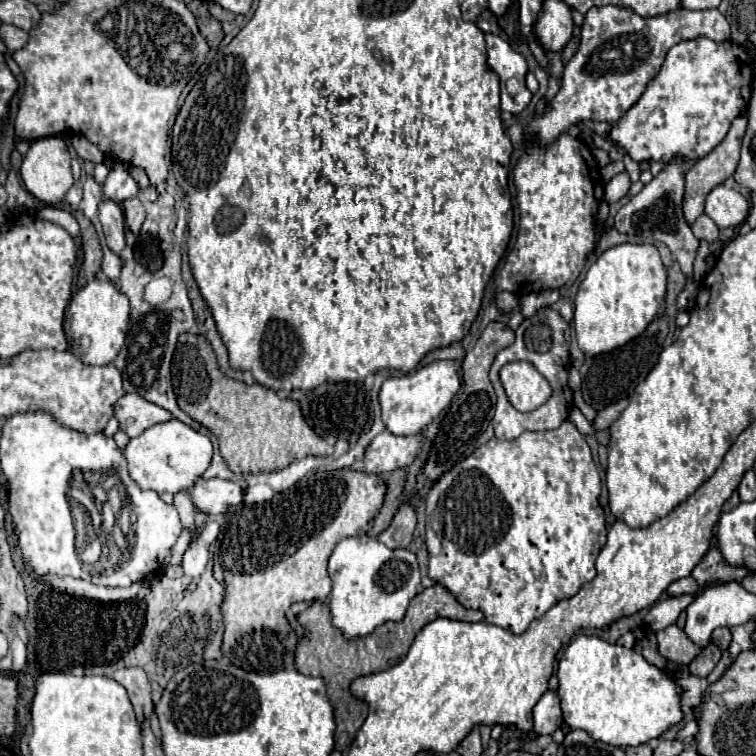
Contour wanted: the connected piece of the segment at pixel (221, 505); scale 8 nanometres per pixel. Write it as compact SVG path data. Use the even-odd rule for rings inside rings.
M222 479L200 481L190 489L194 507L208 515L224 513L228 507L242 503L244 495L246 491L240 489L236 481L222 481Z

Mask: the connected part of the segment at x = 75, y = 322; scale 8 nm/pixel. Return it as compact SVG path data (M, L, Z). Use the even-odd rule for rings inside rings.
M94 279L86 287L78 289L70 301L68 307L70 315L70 327L74 339L80 343L82 355L80 359L86 365L108 365L116 359L126 331L128 331L128 317L130 317L130 305L128 297L120 293L120 289L110 279Z

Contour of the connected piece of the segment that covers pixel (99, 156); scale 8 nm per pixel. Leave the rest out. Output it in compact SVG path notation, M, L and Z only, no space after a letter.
M82 135L72 137L72 147L76 149L78 157L82 157L86 161L92 161L92 163L102 163L104 161L104 153L100 153L100 149Z

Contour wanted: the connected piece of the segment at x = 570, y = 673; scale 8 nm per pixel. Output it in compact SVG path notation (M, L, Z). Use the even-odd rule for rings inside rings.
M580 635L564 651L564 657L558 664L557 677L560 683L558 697L562 703L566 725L570 729L584 729L596 741L604 741L614 747L642 745L648 743L650 739L660 737L664 731L668 731L682 719L676 683L668 679L660 669L648 665L646 659L634 649L610 645L598 637Z

